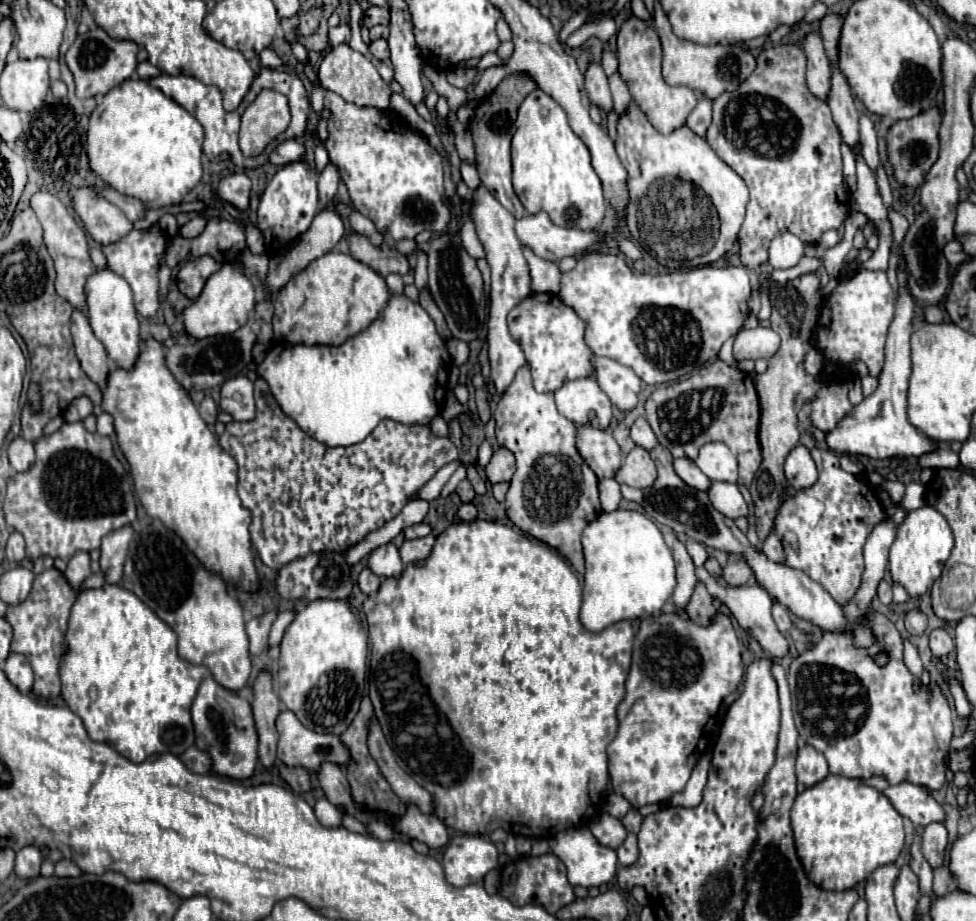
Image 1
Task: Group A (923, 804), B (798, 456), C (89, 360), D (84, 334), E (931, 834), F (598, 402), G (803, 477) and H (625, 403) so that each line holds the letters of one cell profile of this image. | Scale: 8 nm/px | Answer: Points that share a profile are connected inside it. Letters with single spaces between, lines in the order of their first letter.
A
B G
C D
E
F
H

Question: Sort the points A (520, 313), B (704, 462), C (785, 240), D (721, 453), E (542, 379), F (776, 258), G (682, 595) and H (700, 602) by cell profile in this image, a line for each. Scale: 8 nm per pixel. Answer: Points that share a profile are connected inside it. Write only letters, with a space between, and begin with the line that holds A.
A E
B D
C F
G
H

